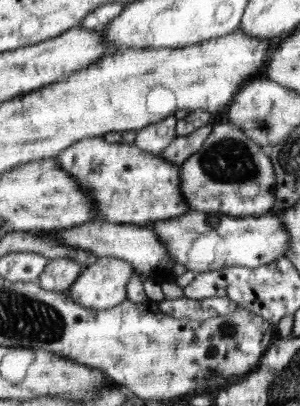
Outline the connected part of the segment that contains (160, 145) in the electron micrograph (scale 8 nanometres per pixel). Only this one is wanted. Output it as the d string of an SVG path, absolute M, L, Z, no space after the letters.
M172 115L157 124L149 125L148 128L139 129L136 131L137 136L134 143L141 150L146 150L148 153L162 154L167 145L174 141L176 124L177 120Z

